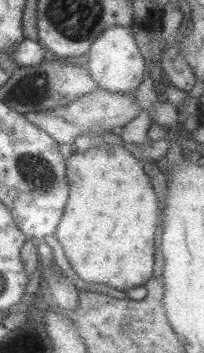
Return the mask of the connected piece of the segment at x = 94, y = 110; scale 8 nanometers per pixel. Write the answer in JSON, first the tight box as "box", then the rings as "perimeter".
{"box":[24,87,142,144],"perimeter":[[[97,87],[95,90],[86,93],[75,101],[67,103],[64,107],[47,109],[45,111],[34,111],[24,113],[29,123],[40,128],[57,143],[70,144],[76,135],[84,133],[89,127],[103,128],[105,130],[122,128],[129,121],[135,119],[142,109],[135,102],[137,89],[128,92],[117,93]]]}

